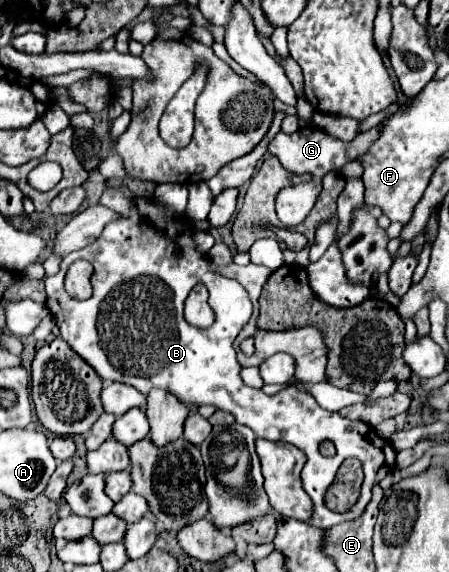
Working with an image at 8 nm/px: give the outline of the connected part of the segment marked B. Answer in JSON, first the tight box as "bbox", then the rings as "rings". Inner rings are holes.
{"bbox":[44,191,398,529],"rings":[[[106,191],[100,197],[100,203],[114,209],[116,213],[120,213],[122,219],[108,223],[104,233],[92,245],[88,245],[80,251],[68,253],[62,259],[60,271],[56,275],[44,279],[46,281],[46,295],[48,295],[46,307],[50,309],[52,317],[56,319],[56,325],[60,327],[62,339],[106,383],[114,383],[114,381],[126,383],[126,385],[136,387],[144,395],[148,395],[150,389],[164,389],[168,393],[176,395],[176,399],[188,407],[214,405],[222,411],[232,413],[238,423],[248,425],[256,433],[256,437],[272,439],[272,441],[288,441],[290,445],[298,447],[306,455],[306,465],[302,469],[302,487],[314,503],[312,517],[308,521],[312,527],[326,529],[326,527],[332,527],[336,523],[356,519],[360,513],[364,513],[364,507],[370,501],[372,485],[376,485],[380,481],[380,469],[386,465],[388,453],[390,453],[390,469],[396,465],[398,451],[394,449],[394,445],[390,445],[390,441],[380,439],[378,433],[372,429],[372,425],[362,423],[362,421],[350,421],[350,419],[342,417],[340,413],[332,413],[332,411],[322,409],[310,393],[296,389],[292,383],[288,383],[282,391],[278,391],[274,395],[266,395],[260,389],[248,387],[238,375],[242,367],[236,359],[236,349],[234,349],[234,341],[236,341],[238,333],[244,329],[244,325],[252,317],[252,301],[248,297],[248,291],[238,281],[232,281],[232,279],[222,277],[218,273],[212,273],[208,269],[208,257],[194,251],[192,227],[190,227],[188,219],[174,219],[154,199],[126,199],[122,193],[116,193],[116,191]],[[76,259],[86,259],[94,265],[94,275],[92,275],[94,293],[86,301],[70,301],[70,295],[66,295],[66,289],[64,289],[66,267]],[[196,283],[208,285],[210,307],[216,313],[214,323],[206,329],[198,329],[198,327],[188,325],[184,321],[184,313],[182,313],[190,285],[196,285]],[[324,439],[330,439],[336,445],[336,455],[330,459],[322,457],[318,451],[318,445]],[[348,457],[358,457],[362,461],[364,483],[362,483],[360,497],[352,505],[352,509],[348,509],[344,513],[336,513],[336,511],[330,511],[326,507],[324,495],[326,495],[328,487],[332,485],[338,467]]]}

